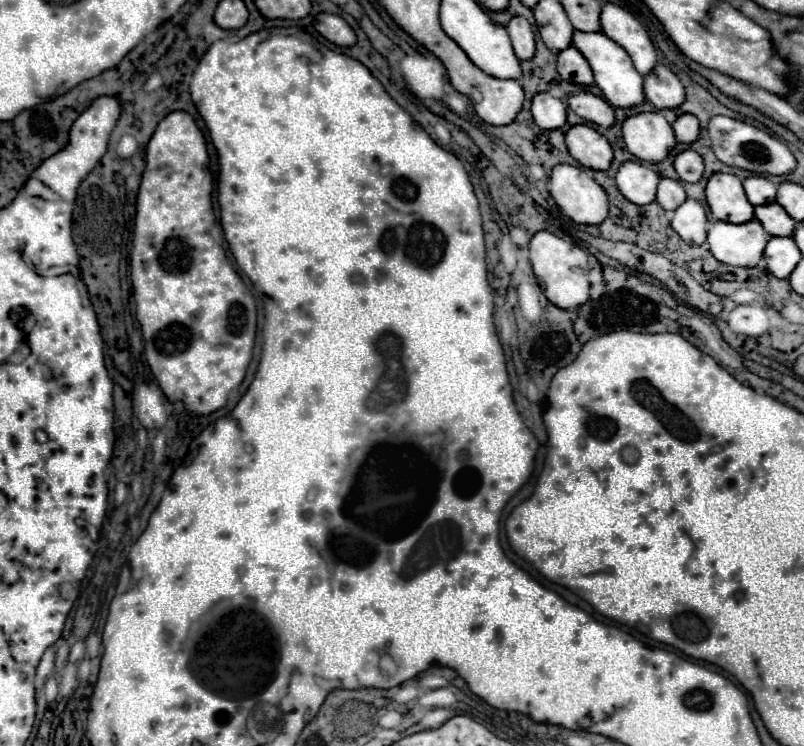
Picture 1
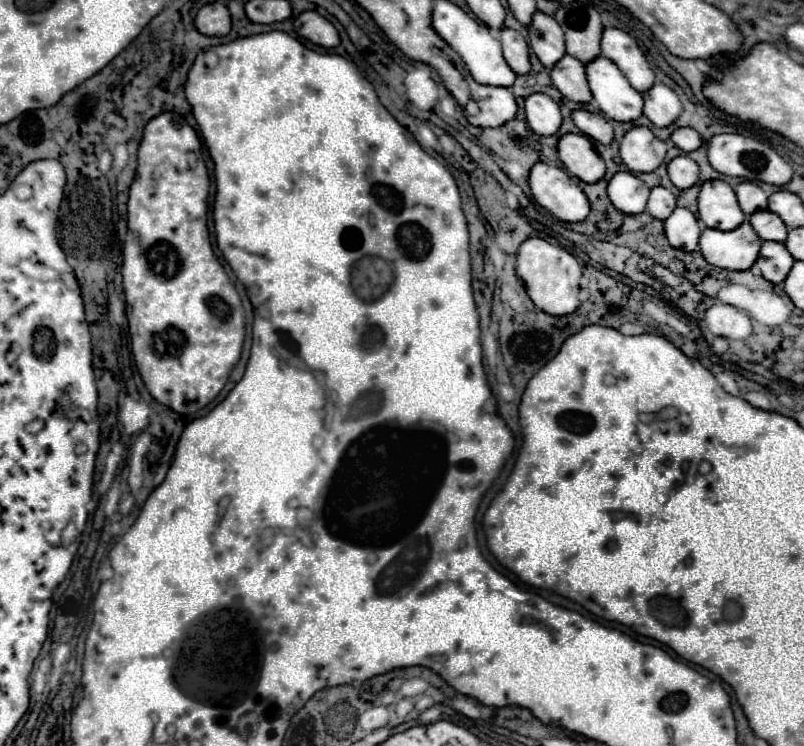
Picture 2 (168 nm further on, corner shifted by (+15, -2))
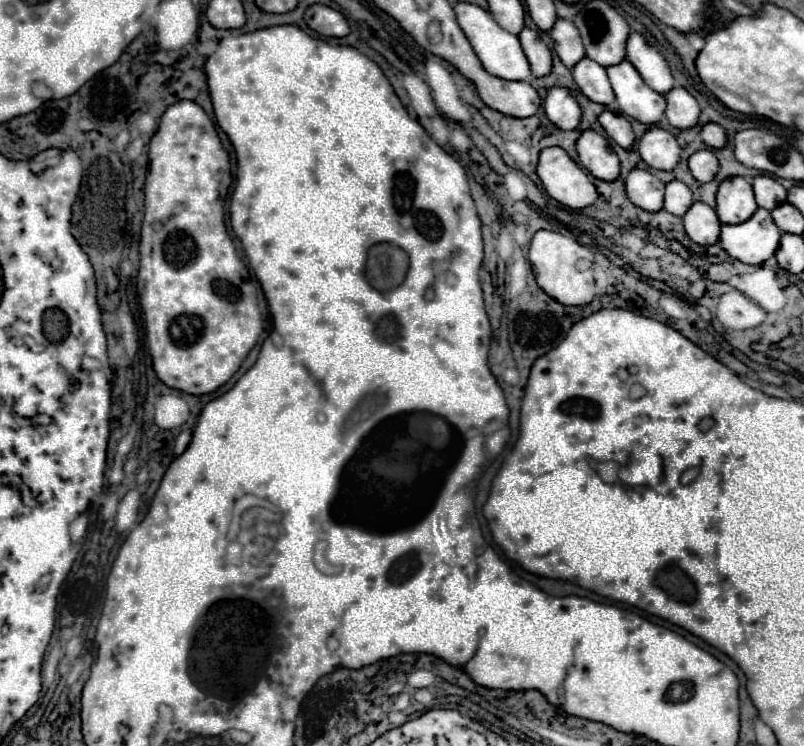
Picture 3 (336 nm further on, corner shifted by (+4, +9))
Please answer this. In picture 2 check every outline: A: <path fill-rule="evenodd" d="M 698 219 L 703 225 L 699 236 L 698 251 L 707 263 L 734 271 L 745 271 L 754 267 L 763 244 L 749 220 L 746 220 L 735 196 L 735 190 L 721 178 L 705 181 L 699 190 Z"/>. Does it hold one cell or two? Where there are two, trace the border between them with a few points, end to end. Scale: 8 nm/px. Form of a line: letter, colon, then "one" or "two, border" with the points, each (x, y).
A: two, border (745, 221), (731, 230), (721, 230), (709, 226), (703, 227)

